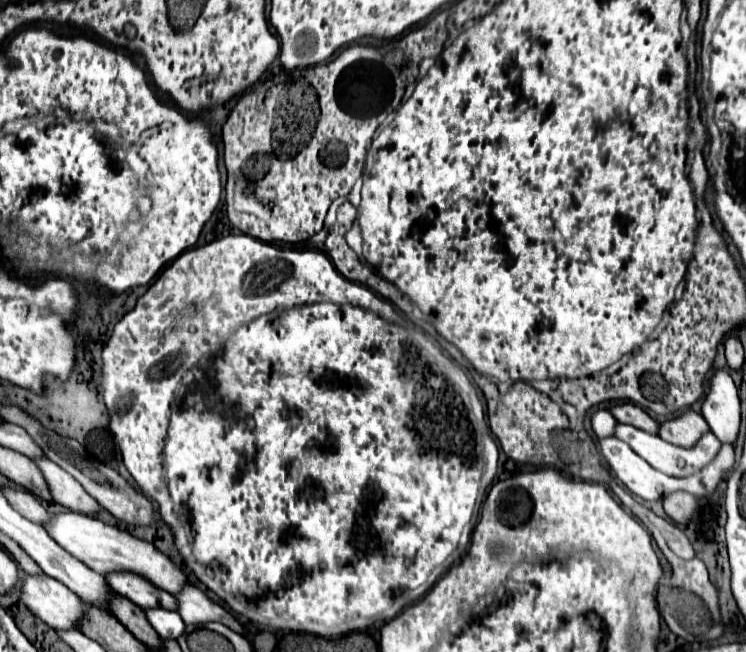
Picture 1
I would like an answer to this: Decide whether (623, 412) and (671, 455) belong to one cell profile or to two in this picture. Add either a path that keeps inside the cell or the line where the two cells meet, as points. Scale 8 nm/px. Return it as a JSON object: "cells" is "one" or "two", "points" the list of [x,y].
{"cells":"two","points":[[617,423],[631,424],[632,426],[635,426],[636,428],[641,428],[642,430],[649,432],[650,434],[658,433]]}

